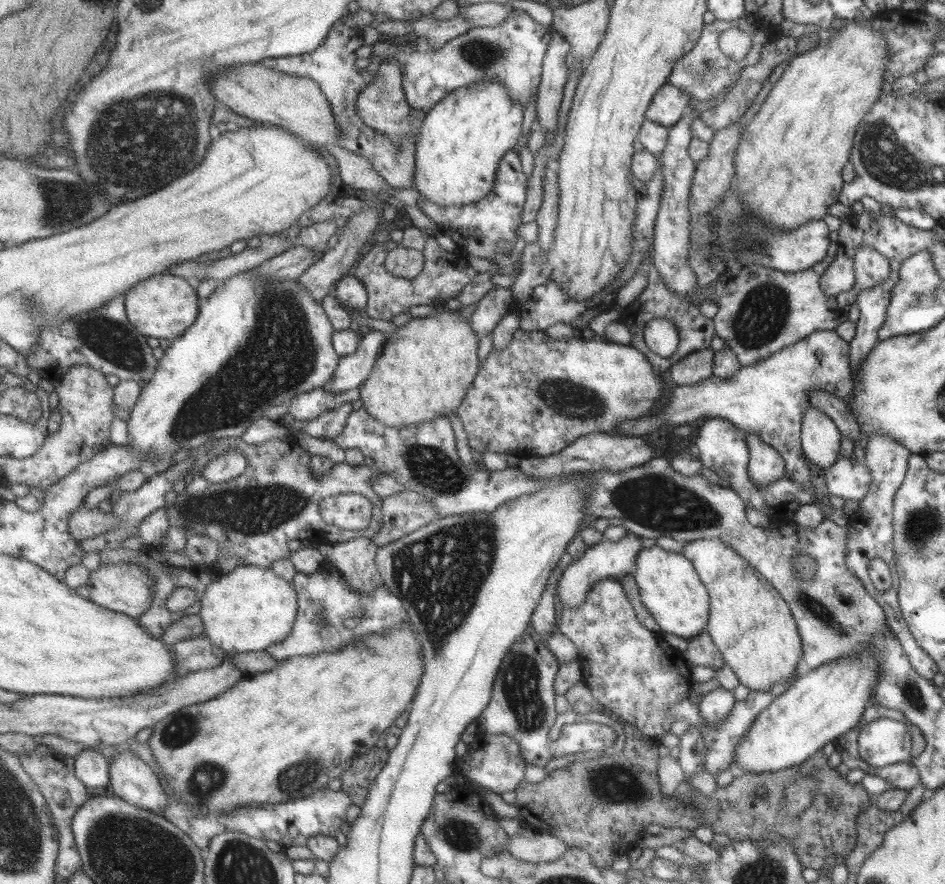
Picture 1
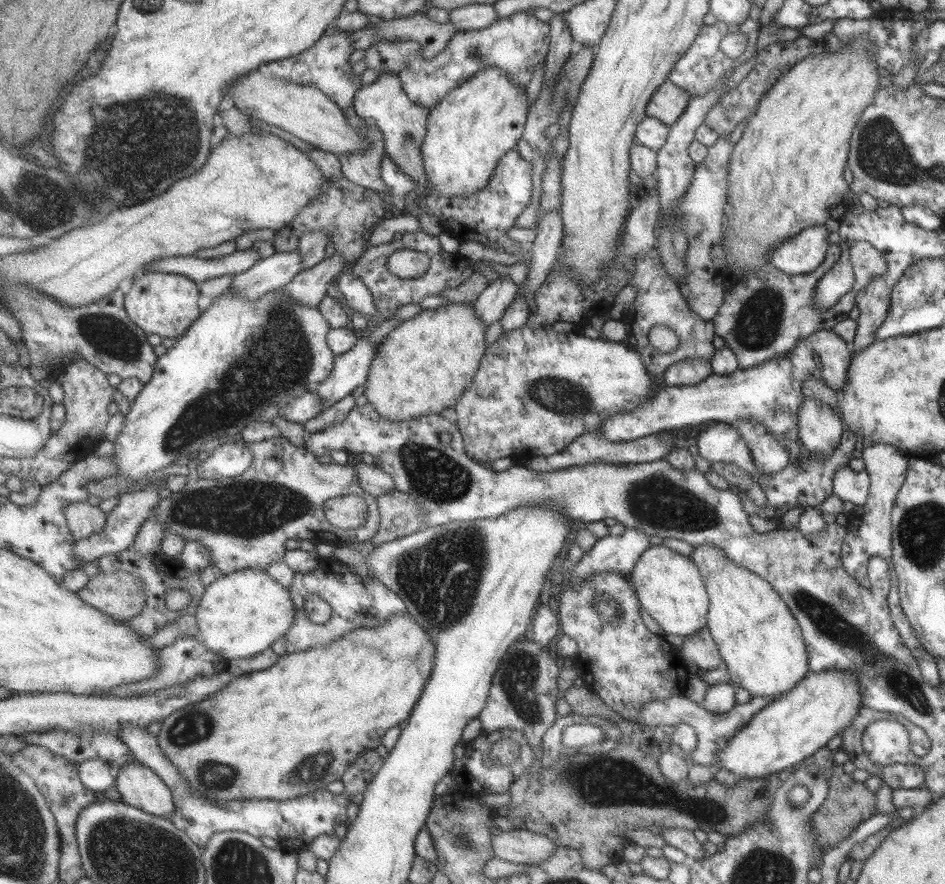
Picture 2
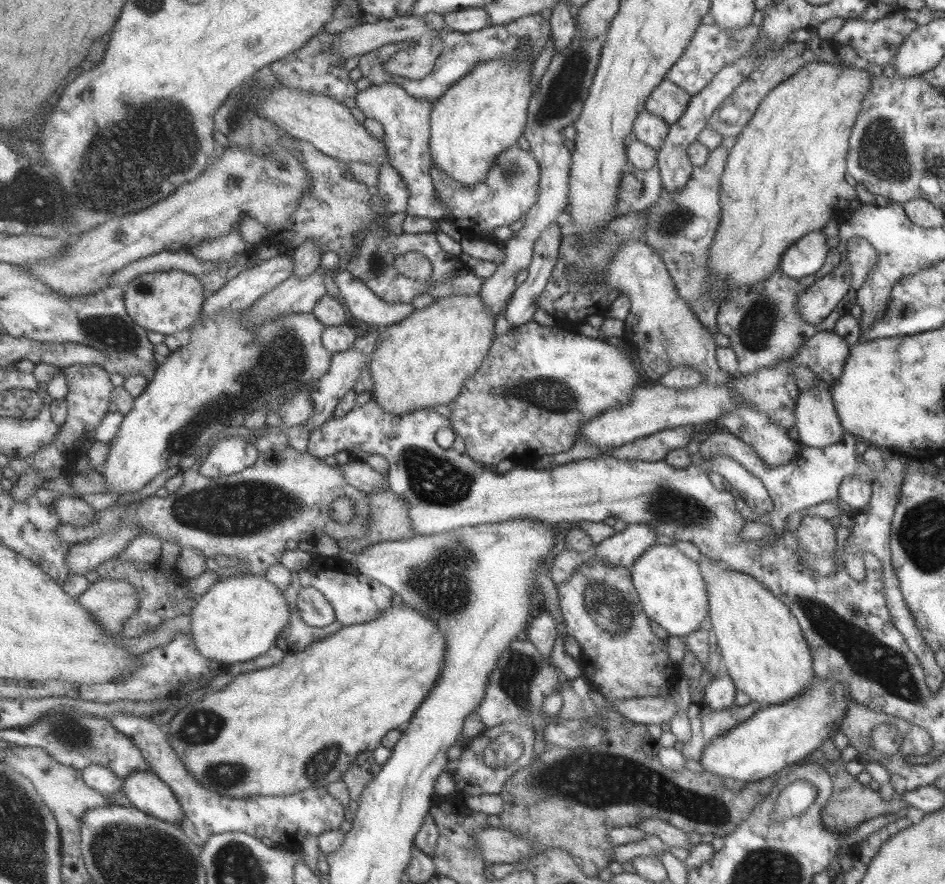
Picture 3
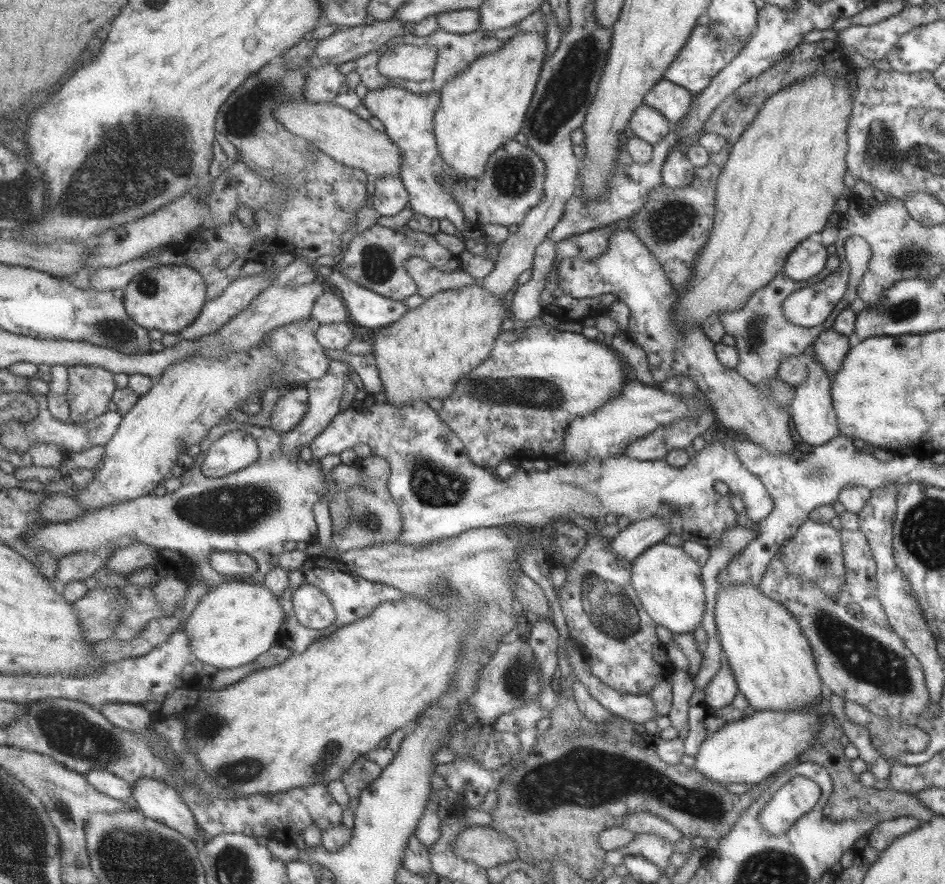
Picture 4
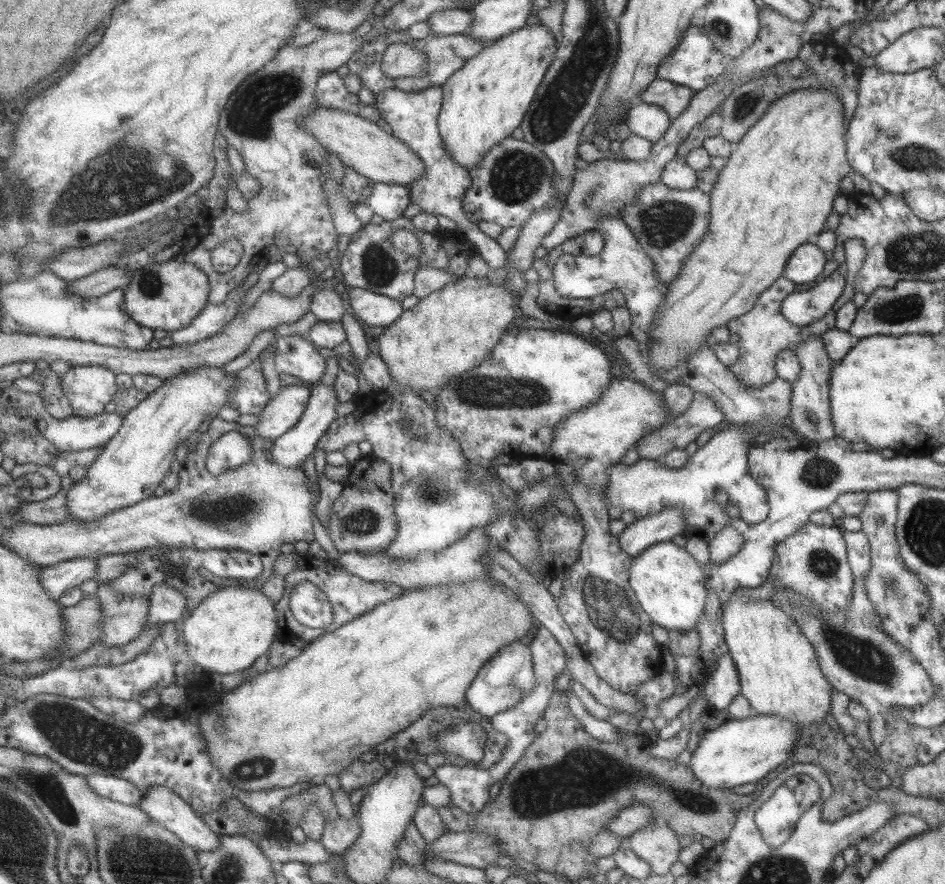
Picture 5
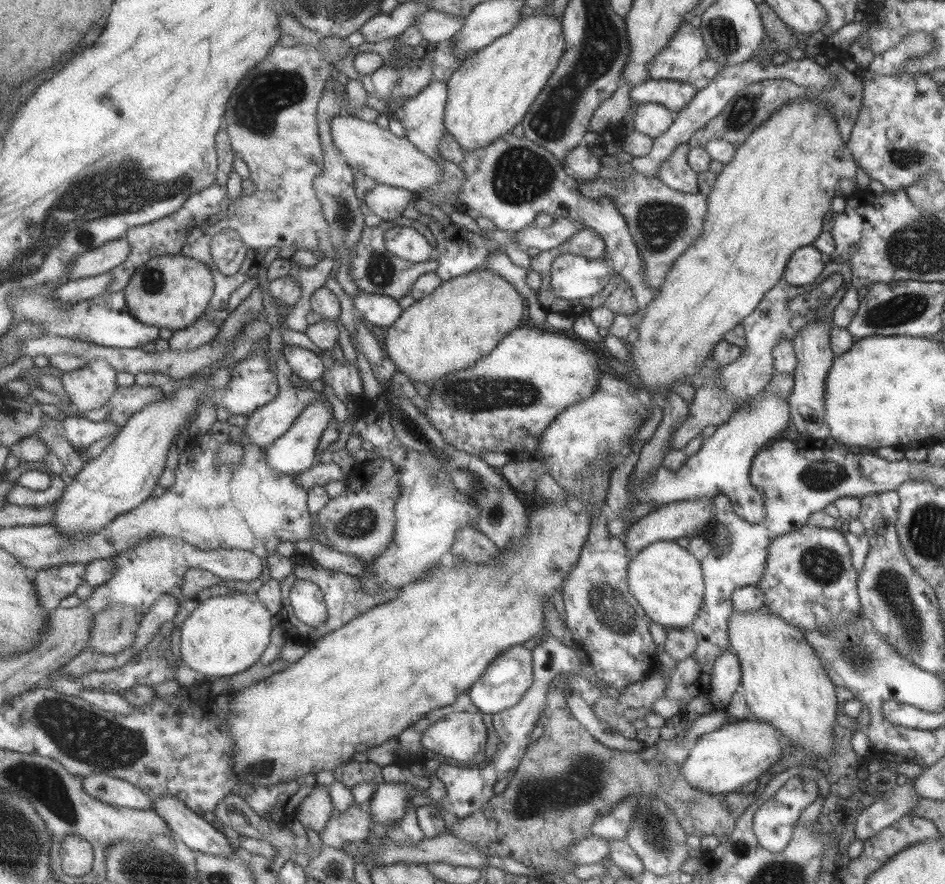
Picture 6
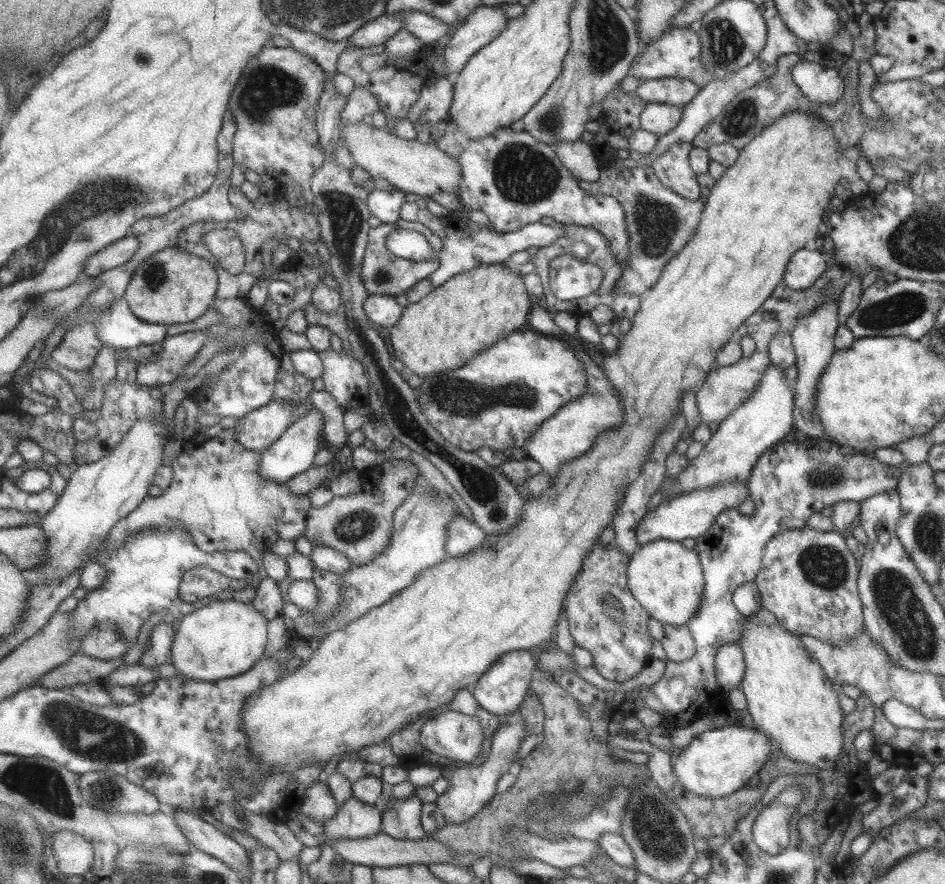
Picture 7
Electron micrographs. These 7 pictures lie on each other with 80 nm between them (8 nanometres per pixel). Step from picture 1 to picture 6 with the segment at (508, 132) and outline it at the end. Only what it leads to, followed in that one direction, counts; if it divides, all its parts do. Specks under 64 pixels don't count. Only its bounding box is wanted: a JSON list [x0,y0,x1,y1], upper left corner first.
[442,15,564,152]

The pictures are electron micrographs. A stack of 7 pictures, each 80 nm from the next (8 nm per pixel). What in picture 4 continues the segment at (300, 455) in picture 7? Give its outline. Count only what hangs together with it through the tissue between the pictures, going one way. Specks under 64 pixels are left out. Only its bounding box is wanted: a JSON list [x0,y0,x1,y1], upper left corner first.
[282,360,351,456]

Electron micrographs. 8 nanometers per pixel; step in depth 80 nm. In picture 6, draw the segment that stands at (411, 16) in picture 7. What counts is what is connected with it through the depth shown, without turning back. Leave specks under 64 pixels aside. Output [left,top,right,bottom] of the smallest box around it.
[413,9,462,42]

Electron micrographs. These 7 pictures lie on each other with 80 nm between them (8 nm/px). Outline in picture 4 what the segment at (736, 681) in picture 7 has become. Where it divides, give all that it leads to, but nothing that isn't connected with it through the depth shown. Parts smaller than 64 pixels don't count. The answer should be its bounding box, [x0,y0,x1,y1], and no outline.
[703,655,739,709]

